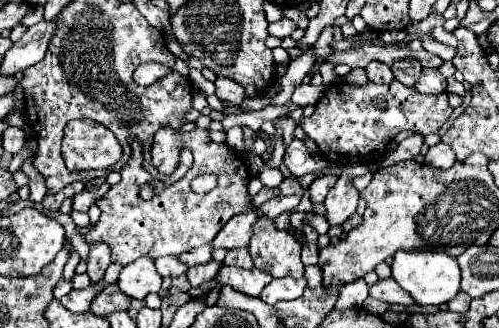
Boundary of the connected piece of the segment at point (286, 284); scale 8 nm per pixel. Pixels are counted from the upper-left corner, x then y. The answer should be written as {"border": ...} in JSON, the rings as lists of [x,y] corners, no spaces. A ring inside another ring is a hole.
{"border":[[[276,278],[272,280],[260,294],[260,300],[264,300],[266,304],[276,304],[280,300],[294,300],[298,298],[306,288],[306,280],[300,278]]]}

